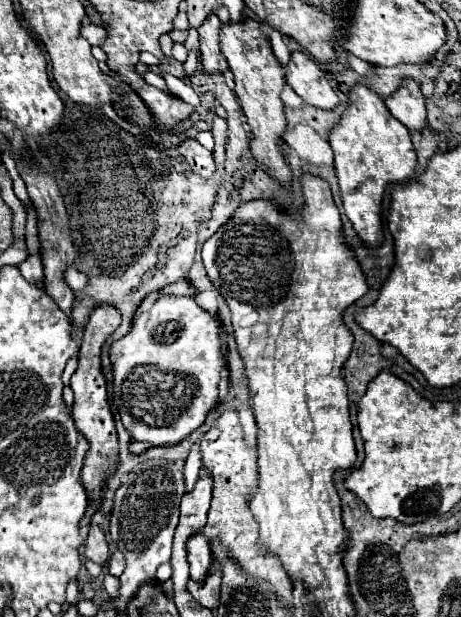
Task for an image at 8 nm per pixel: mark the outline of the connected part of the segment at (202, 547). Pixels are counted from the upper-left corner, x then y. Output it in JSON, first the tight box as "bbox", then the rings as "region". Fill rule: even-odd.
{"bbox":[186,531,212,581],"region":[[[198,531],[198,535],[194,535],[190,543],[186,543],[186,559],[190,559],[190,577],[196,581],[204,581],[208,567],[212,563],[212,555],[208,539],[202,531]]]}

